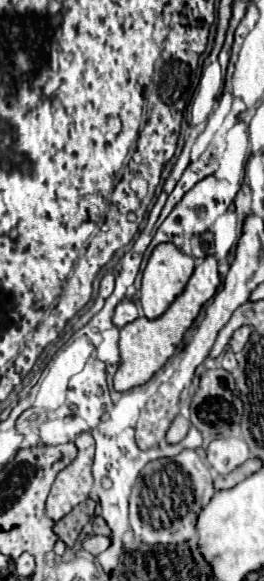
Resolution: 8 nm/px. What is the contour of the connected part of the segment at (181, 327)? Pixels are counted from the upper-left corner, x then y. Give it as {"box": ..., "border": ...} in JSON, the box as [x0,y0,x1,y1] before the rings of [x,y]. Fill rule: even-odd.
{"box":[114,255,220,391],"border":[[[208,255],[202,265],[198,265],[186,285],[186,289],[182,291],[182,295],[178,295],[178,299],[174,299],[174,303],[166,309],[166,315],[162,315],[162,319],[146,319],[146,317],[138,317],[134,323],[128,323],[126,327],[120,329],[120,367],[114,375],[114,389],[116,391],[130,391],[132,387],[144,385],[150,381],[150,377],[164,367],[164,363],[174,355],[176,347],[182,343],[186,331],[192,327],[192,323],[196,321],[196,317],[200,315],[202,307],[218,293],[220,289],[220,273],[218,273],[218,261]]]}

